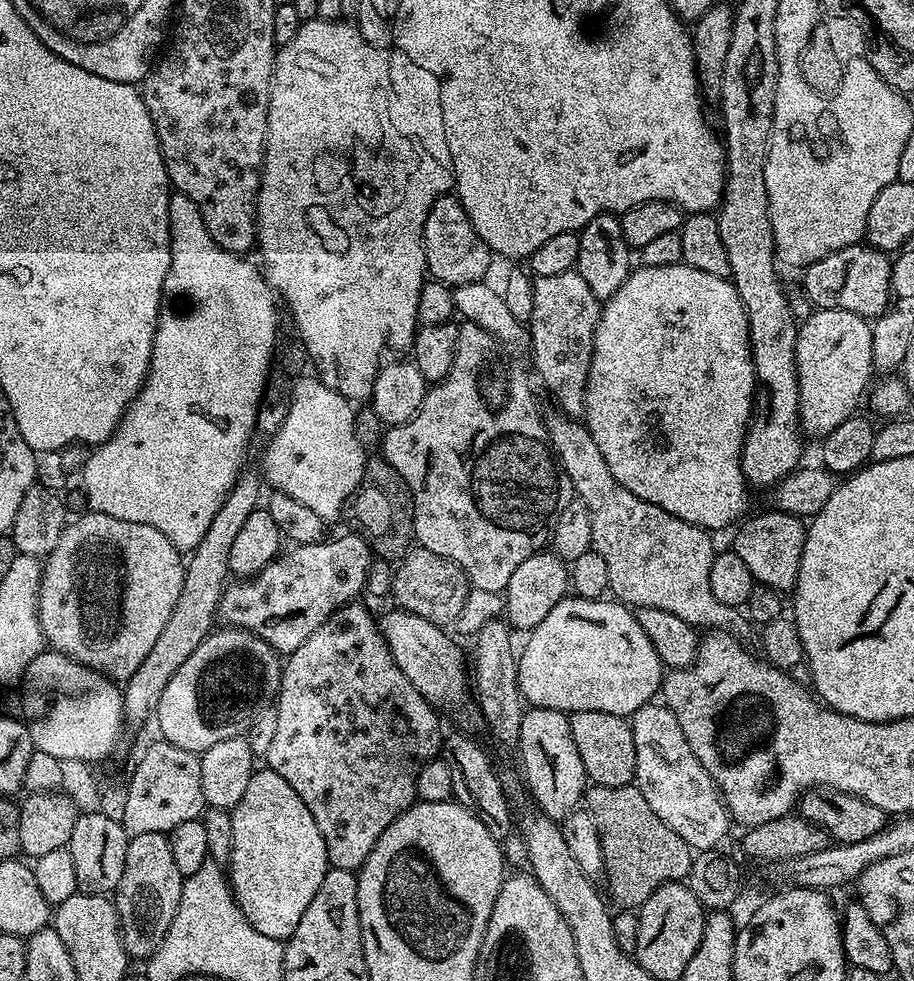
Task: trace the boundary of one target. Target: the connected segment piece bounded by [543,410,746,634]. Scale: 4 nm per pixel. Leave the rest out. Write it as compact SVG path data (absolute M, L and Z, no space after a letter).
M553 411L549 416L547 413L543 417L544 429L548 431L548 442L552 445L559 471L566 477L570 488L576 491L573 493L584 503L590 514L592 548L606 562L611 595L619 603L633 609L670 610L670 614L678 614L678 618L690 622L700 630L743 633L745 617L737 609L718 602L718 598L710 594L710 566L714 555L712 540L708 537L711 535L690 522L682 522L682 518L674 518L674 514L666 514L666 510L638 498L638 494L630 494L630 490L626 490L626 486L619 484L614 474L610 474L610 466L606 466L606 458L602 458L602 450L598 450L598 442L594 442L587 427L579 419Z

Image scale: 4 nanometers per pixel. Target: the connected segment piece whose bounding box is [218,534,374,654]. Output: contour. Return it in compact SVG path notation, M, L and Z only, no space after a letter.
M347 535L340 536L337 540L325 538L315 544L289 547L289 552L281 551L276 559L255 576L233 579L220 595L219 619L225 625L245 628L247 632L254 633L278 654L298 650L298 646L302 646L302 642L306 642L306 638L310 638L310 634L314 634L314 630L318 630L318 626L322 626L322 622L326 622L332 612L343 604L353 603L359 597L356 595L365 591L368 569L374 559L374 553L362 537Z

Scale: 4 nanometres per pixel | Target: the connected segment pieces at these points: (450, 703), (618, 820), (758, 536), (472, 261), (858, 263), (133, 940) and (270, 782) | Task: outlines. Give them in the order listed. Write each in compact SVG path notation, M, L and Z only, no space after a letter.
M391 611L384 617L381 615L378 623L394 662L398 662L398 670L414 682L414 690L418 690L433 708L462 711L468 700L470 704L470 676L464 673L464 656L459 646L444 633L447 631L441 625L426 622L426 618L418 618L418 614Z
M635 783L626 786L592 786L586 792L586 807L588 813L594 818L598 826L598 834L602 842L602 854L604 855L604 866L606 869L606 881L608 880L607 895L620 903L619 907L624 910L639 909L641 904L654 894L663 884L674 884L683 881L688 871L692 868L694 850L654 810L650 810L650 802L642 798L639 787Z
M779 510L760 512L757 516L750 516L739 525L741 528L736 532L734 550L738 558L746 562L755 583L770 586L781 594L791 593L796 586L798 566L802 562L805 521L799 516L791 516L790 513Z
M452 194L436 199L434 206L430 206L430 214L426 214L424 253L428 263L427 275L449 286L484 280L494 261L494 254L486 242L478 238L478 230L474 230L462 202Z
M867 242L851 244L837 252L818 258L818 262L807 265L804 272L804 291L809 305L830 310L850 310L865 318L875 318L890 307L890 281L892 265L889 253L873 248Z
M165 833L138 834L129 839L126 846L126 870L122 870L122 882L118 882L116 887L114 903L120 919L122 946L133 961L147 961L162 944L162 938L166 938L166 930L170 930L170 922L178 910L183 884L184 877L178 874L178 865L174 862L174 854L170 854L170 844Z
M267 766L261 768L261 772L260 769L253 771L242 798L231 809L234 840L226 875L232 889L232 899L242 914L246 914L250 926L269 938L286 942L294 930L298 930L298 922L302 922L306 906L310 906L314 894L318 894L318 886L322 886L322 878L326 878L330 865L322 830L318 830L318 822L314 822L314 814L306 810L306 802L294 794L290 782L286 782L282 774Z

